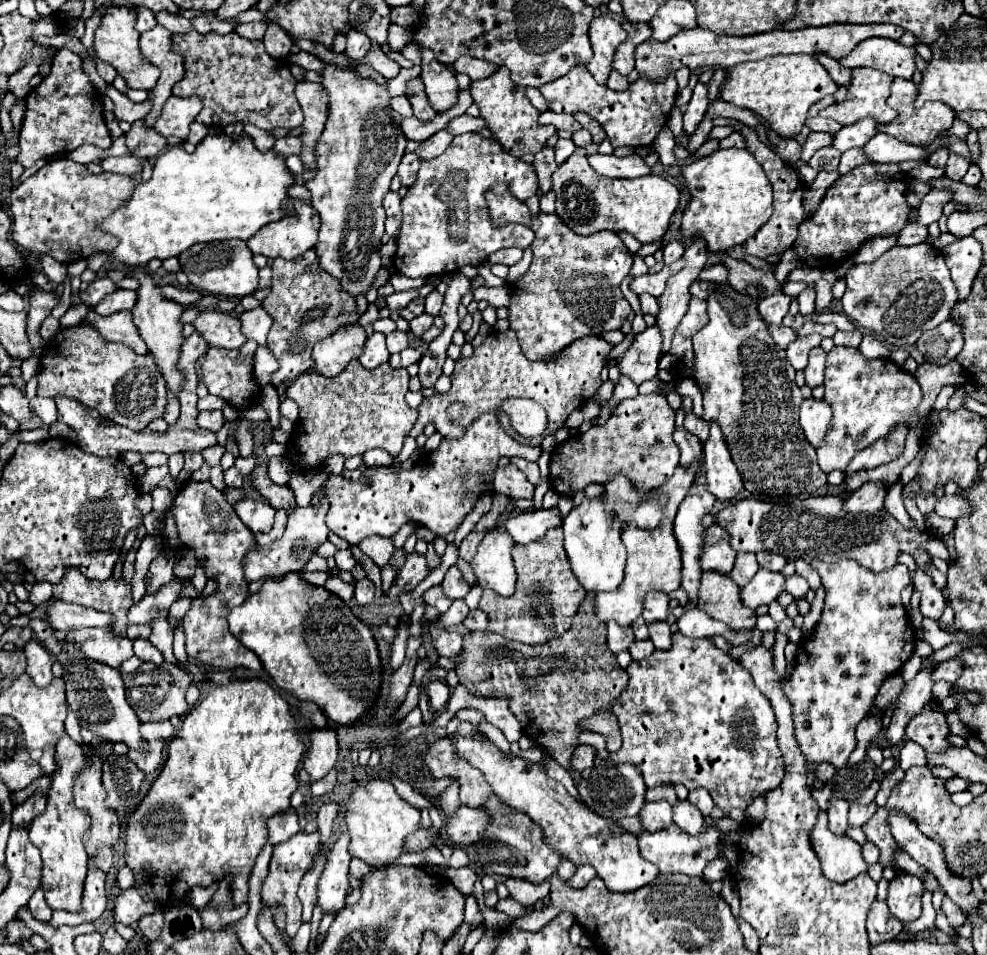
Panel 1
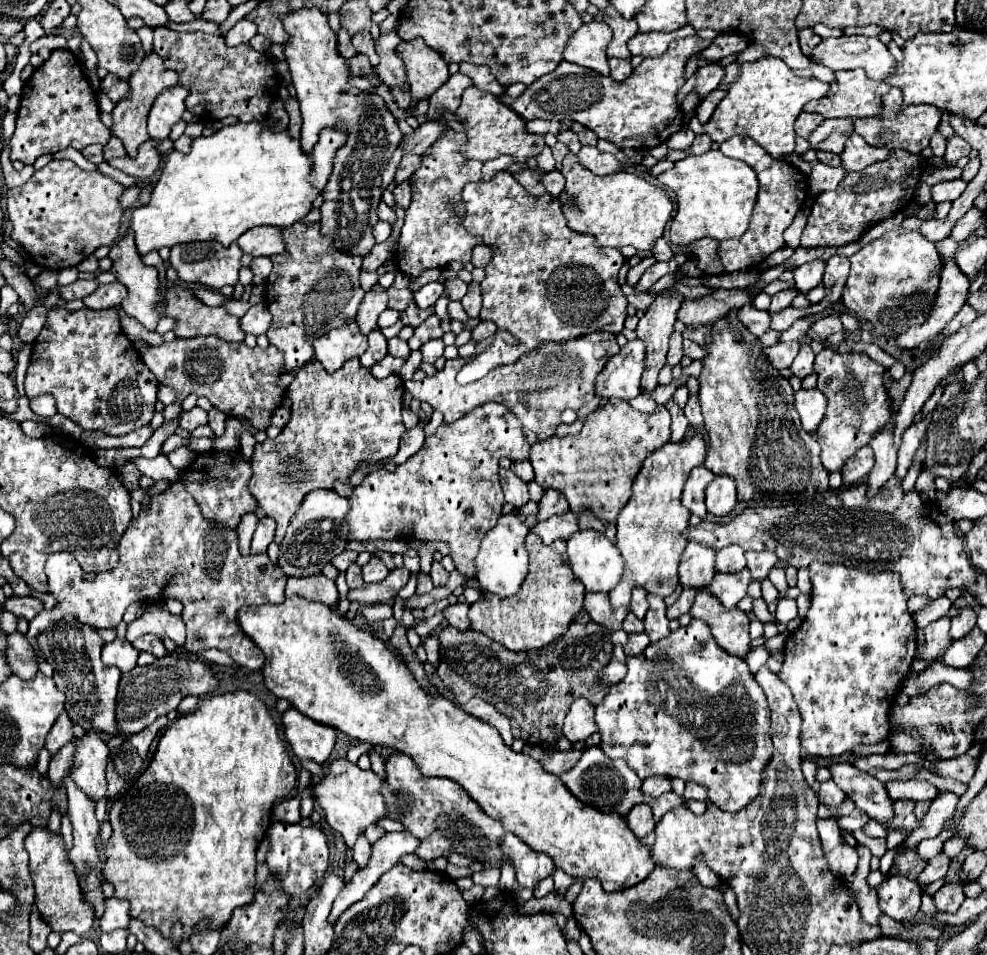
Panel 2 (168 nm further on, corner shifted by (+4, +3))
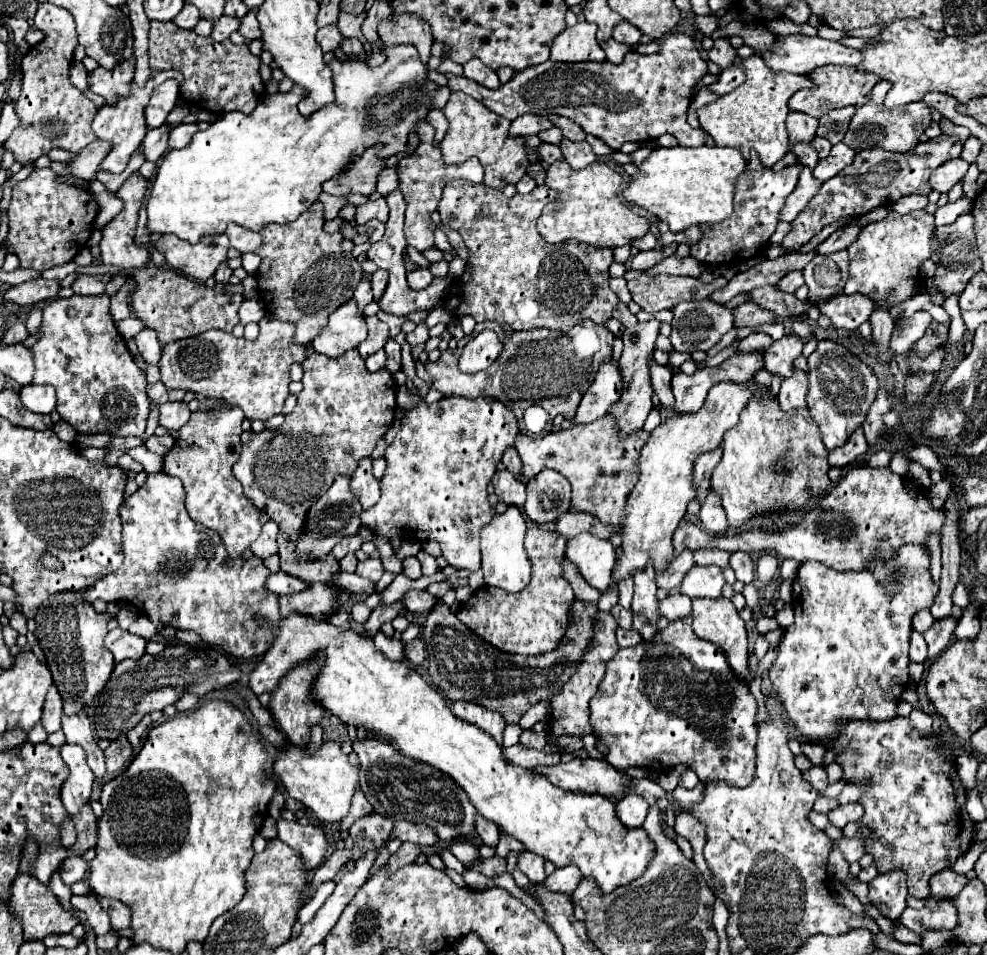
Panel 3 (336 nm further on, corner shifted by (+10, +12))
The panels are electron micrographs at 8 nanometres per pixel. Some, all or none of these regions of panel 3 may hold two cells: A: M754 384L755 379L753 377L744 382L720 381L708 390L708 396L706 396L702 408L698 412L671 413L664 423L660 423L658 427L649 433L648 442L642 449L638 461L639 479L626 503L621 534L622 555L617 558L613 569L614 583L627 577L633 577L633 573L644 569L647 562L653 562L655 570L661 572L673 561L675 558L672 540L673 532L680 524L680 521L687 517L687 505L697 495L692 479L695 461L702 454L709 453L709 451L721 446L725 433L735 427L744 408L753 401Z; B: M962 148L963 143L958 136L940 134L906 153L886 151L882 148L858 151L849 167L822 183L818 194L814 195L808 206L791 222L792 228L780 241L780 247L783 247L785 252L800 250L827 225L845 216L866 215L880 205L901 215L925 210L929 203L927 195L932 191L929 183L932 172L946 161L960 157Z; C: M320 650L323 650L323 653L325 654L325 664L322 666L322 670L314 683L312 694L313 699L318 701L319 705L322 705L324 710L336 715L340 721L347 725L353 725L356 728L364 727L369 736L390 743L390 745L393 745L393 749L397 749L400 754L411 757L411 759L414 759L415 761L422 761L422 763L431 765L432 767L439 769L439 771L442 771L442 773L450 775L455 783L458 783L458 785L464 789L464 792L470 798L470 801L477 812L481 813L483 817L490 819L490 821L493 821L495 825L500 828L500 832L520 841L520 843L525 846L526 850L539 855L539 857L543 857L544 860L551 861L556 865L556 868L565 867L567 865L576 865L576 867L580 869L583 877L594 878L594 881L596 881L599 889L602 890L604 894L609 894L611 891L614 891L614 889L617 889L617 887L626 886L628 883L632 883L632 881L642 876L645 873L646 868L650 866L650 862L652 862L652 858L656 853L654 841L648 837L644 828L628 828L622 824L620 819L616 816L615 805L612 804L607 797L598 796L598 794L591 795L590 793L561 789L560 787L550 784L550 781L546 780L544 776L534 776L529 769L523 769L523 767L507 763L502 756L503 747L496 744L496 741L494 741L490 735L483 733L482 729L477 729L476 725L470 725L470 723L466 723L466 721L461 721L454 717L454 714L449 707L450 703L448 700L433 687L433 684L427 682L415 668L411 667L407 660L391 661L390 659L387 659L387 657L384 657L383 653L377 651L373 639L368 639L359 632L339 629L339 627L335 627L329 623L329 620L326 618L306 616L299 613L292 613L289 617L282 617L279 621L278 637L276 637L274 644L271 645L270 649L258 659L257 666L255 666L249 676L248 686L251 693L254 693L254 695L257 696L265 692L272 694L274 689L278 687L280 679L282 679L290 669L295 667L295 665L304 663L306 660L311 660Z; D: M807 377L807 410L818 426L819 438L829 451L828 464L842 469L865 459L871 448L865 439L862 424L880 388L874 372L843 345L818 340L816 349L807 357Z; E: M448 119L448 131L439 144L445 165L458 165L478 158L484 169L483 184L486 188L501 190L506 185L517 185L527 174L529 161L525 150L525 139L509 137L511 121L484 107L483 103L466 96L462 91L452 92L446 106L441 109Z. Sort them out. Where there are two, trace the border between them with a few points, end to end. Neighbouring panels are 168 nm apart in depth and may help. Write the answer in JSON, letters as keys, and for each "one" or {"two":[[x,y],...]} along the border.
{"A":"one","B":{"two":[[926,195],[904,194],[890,207]]},"C":"one","D":{"two":[[861,426],[843,444],[829,452]]},"E":"one"}

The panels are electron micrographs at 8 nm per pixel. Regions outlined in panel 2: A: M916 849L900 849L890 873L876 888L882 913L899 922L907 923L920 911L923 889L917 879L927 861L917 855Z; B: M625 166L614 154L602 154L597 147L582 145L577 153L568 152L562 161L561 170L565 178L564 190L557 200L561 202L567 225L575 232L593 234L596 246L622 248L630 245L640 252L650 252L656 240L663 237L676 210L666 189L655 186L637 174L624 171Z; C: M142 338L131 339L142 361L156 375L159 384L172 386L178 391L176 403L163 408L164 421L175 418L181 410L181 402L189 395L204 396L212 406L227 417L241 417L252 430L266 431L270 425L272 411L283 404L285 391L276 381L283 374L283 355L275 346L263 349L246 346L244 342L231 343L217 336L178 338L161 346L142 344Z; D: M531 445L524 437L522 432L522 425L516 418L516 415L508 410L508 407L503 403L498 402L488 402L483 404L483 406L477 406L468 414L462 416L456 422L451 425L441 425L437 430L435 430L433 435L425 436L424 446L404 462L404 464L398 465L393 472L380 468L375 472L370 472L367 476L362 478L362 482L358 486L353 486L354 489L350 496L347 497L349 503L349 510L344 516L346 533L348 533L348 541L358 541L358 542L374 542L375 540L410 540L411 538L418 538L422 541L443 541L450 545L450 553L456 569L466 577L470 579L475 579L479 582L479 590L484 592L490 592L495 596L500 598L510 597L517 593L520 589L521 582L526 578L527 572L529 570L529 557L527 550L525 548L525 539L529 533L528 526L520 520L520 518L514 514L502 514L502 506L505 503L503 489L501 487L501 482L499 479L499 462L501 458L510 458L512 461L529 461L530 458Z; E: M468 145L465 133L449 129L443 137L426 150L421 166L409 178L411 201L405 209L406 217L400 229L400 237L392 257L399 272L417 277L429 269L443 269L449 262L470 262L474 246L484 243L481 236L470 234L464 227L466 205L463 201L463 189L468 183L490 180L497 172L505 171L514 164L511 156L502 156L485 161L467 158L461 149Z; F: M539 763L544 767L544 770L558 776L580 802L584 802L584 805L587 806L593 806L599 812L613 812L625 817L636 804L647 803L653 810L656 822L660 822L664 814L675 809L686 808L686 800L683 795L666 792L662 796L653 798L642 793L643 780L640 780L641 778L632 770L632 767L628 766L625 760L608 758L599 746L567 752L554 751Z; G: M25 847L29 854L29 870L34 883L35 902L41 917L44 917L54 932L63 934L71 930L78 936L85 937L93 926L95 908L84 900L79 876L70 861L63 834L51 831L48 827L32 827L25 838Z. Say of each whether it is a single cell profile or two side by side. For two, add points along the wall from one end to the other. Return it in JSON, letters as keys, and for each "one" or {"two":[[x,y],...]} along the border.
{"A":{"two":[[889,875],[905,875],[916,881]]},"B":{"two":[[577,153],[577,159],[590,171],[598,175],[623,171]]},"C":"one","D":{"two":[[501,513],[496,519],[495,524],[480,540],[473,559],[475,578]]},"E":"one","F":{"two":[[583,750],[577,762],[558,776]]},"G":"one"}

